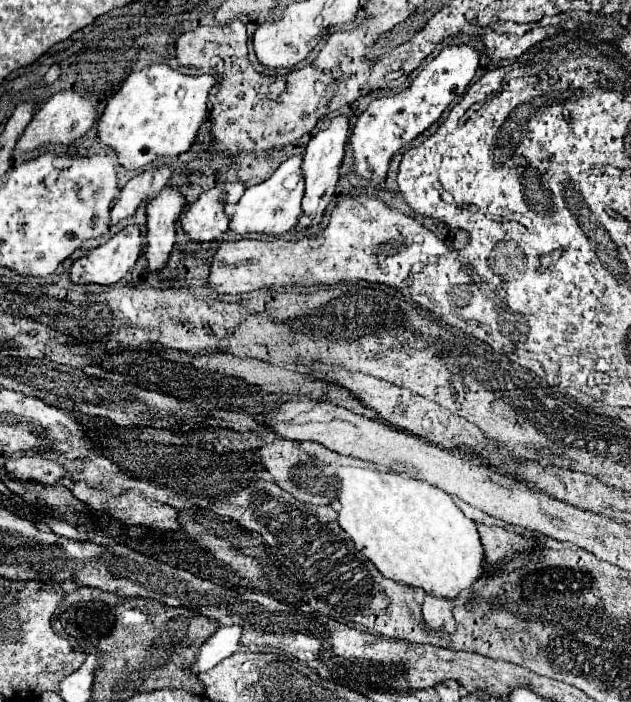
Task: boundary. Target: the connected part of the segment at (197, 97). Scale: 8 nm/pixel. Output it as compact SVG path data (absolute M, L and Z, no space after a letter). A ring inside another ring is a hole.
M152 63L142 71L132 73L120 87L120 91L108 101L102 119L98 123L98 139L102 145L112 147L118 153L120 163L126 169L140 169L152 163L156 157L176 157L190 149L200 123L206 119L208 93L216 79L212 75L184 75L166 63Z

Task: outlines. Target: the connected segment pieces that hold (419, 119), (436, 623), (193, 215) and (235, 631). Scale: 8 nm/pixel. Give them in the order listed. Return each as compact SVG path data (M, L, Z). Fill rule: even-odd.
M446 45L414 79L412 83L396 93L384 95L368 105L368 109L358 117L352 129L352 151L354 151L354 171L374 183L380 183L386 177L388 163L396 151L410 143L416 135L426 131L442 111L460 97L474 73L478 69L480 53L470 45Z
M426 593L424 603L422 603L422 615L430 627L454 631L452 599L444 599L444 597L436 597L434 593Z
M218 183L216 187L204 191L192 205L180 215L182 229L192 241L214 241L230 225L230 217L224 213L224 205L236 203L244 193L244 183Z
M222 625L200 649L196 661L192 663L194 673L202 673L206 669L212 669L222 659L230 657L230 653L236 653L242 637L242 625Z

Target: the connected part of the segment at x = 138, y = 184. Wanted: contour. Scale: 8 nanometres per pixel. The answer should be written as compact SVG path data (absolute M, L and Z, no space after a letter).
M168 165L162 167L150 167L142 173L134 175L122 189L118 203L112 207L112 223L118 223L120 219L128 219L134 215L136 207L140 203L146 203L146 199L156 193L172 175L172 169Z

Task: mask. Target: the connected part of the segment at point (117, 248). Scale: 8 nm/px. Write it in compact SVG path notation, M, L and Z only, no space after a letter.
M126 225L122 231L112 235L106 243L98 245L96 249L90 249L86 255L76 259L70 267L70 279L74 283L100 283L100 285L114 285L118 283L130 267L138 261L142 255L142 241L140 241L140 225Z

